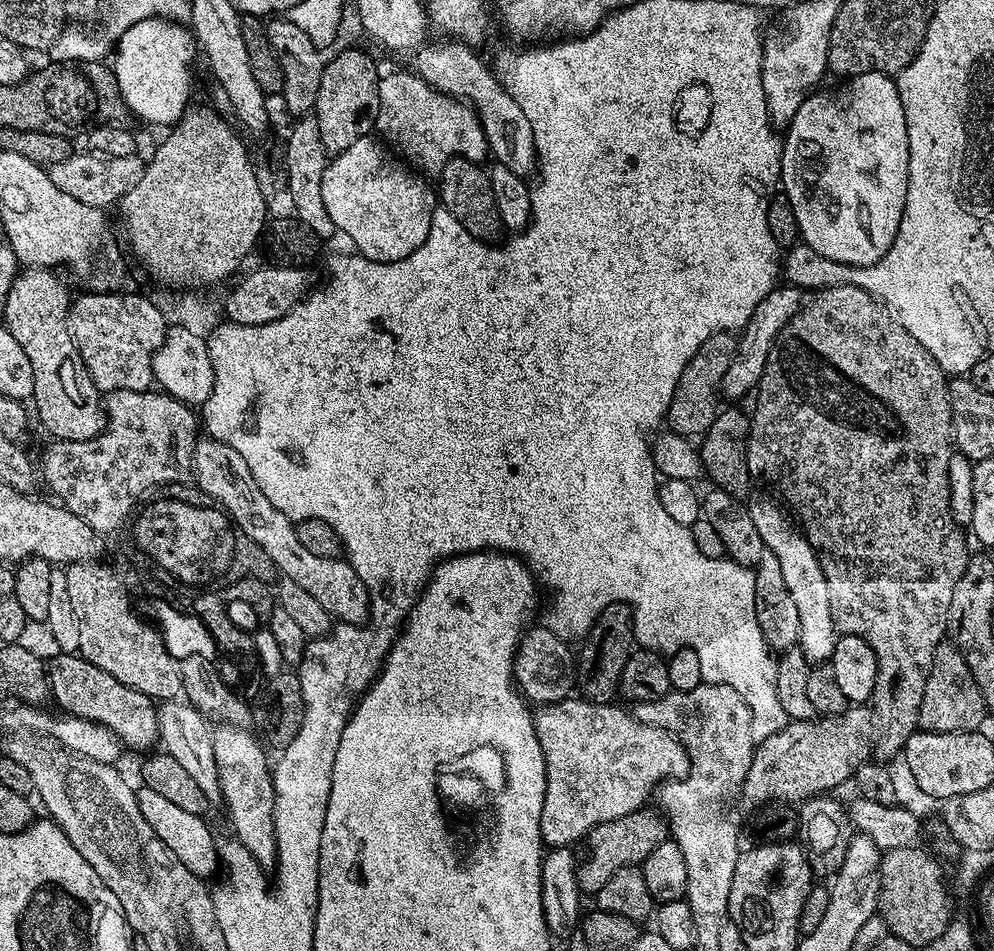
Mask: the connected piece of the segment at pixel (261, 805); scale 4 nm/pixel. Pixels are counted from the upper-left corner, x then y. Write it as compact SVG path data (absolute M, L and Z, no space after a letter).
M220 726L212 733L214 760L218 762L220 792L223 803L226 802L228 806L232 828L236 831L235 839L242 846L246 846L246 850L250 850L250 854L260 863L261 868L272 870L277 867L274 824L276 791L272 785L270 760L268 764L269 753L265 745L257 740L244 729L244 726Z

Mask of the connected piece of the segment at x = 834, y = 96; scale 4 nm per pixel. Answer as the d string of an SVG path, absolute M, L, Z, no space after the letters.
M867 72L861 76L853 76L841 88L828 92L825 96L813 94L802 106L798 106L798 114L788 124L786 135L782 140L780 153L780 179L783 195L787 196L790 206L794 206L798 236L805 244L820 255L821 261L833 260L839 266L849 268L868 268L876 264L888 253L894 238L898 234L898 226L902 222L902 210L906 206L906 186L908 185L908 163L910 150L906 138L906 114L902 110L902 98L898 98L896 81L886 72Z

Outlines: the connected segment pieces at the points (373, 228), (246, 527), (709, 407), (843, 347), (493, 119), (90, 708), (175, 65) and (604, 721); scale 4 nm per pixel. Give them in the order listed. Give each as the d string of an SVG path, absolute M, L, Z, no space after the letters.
M365 138L354 142L350 150L335 153L329 159L322 174L322 203L326 205L337 233L345 232L352 239L356 247L353 249L359 255L365 256L367 260L376 260L379 264L398 262L414 254L414 250L426 242L426 234L430 234L430 222L438 207L437 193L433 189L431 192L419 179L423 180L411 167L401 163L379 139Z
M197 439L196 449L192 452L192 472L196 476L197 486L225 508L228 520L238 529L239 535L249 536L255 547L266 550L267 557L274 562L277 573L283 579L296 582L311 597L318 598L319 605L324 606L337 621L363 624L369 619L370 590L360 581L352 565L344 558L314 554L298 542L293 521L282 514L282 510L278 510L266 494L262 494L258 482L254 482L254 474L250 474L250 466L246 466L238 450L220 440Z
M714 332L710 338L706 338L706 342L702 342L676 383L666 417L667 427L671 431L680 436L700 438L710 430L718 411L716 399L721 399L724 375L726 370L730 370L730 362L734 362L737 343L737 337L732 332Z
M839 282L840 284L832 284L821 287L815 293L816 296L812 301L805 303L798 314L794 314L794 318L788 320L785 328L776 336L776 341L772 343L770 354L766 358L766 366L764 373L760 379L758 387L755 389L754 397L756 396L756 409L751 409L750 419L748 421L748 449L746 450L746 462L748 463L748 471L752 473L753 477L764 480L769 480L770 483L776 484L776 488L780 491L779 499L790 509L791 515L798 521L799 527L802 529L805 538L808 540L810 546L813 548L814 554L817 556L818 562L821 564L822 573L826 578L827 593L830 594L830 613L833 614L833 625L840 636L857 636L862 638L869 646L870 650L874 650L876 661L878 662L878 678L874 686L874 694L870 701L870 707L874 713L874 719L878 725L878 732L876 743L874 745L874 752L881 761L891 761L891 756L899 757L904 750L904 744L913 736L913 734L920 728L920 707L922 706L922 694L926 690L926 678L930 678L930 666L934 662L934 654L936 648L945 639L948 630L948 611L950 610L950 598L954 598L954 586L958 586L958 578L962 578L962 570L966 570L968 565L968 558L970 549L968 544L964 541L965 529L954 522L954 514L950 514L950 482L948 481L948 471L950 470L950 458L954 451L954 441L952 439L952 407L950 406L950 394L948 393L948 385L950 383L949 377L946 375L944 369L938 366L938 362L926 350L926 346L922 346L922 342L918 342L918 338L914 338L914 334L910 334L906 329L897 322L895 316L892 315L889 309L885 308L881 301L877 300L875 296L870 295L864 288L859 288L847 282Z
M451 38L441 39L441 44L426 44L416 52L416 75L422 77L432 88L455 96L476 109L484 137L488 142L488 151L495 163L506 166L514 174L525 178L537 171L536 147L534 146L534 130L530 126L526 114L522 114L522 106L514 102L502 83L501 77L491 67L488 68L475 56L473 49L463 42Z
M56 654L52 661L47 661L46 671L51 697L56 698L61 713L106 726L125 749L148 748L157 743L160 735L157 705L146 694L128 688L118 678L110 678L106 670L98 670L98 666L79 654Z
M174 20L134 22L134 26L120 33L114 52L115 48L116 57L110 60L110 67L129 113L148 124L175 125L192 96L192 59L198 56L198 48L191 31Z
M567 698L559 704L545 704L537 707L534 712L538 742L542 746L542 754L546 758L546 794L544 795L544 802L542 804L540 839L544 841L549 849L567 848L575 845L575 840L583 841L588 833L598 827L599 824L610 822L614 818L628 816L631 812L641 811L647 805L644 803L651 796L653 799L654 793L659 789L661 784L670 780L682 780L692 771L692 761L688 758L688 752L681 746L680 741L664 728L659 728L656 724L641 724L635 715L628 713L627 716L622 709L616 708L617 705L615 703L593 704L587 698L581 698L581 700L574 699Z

